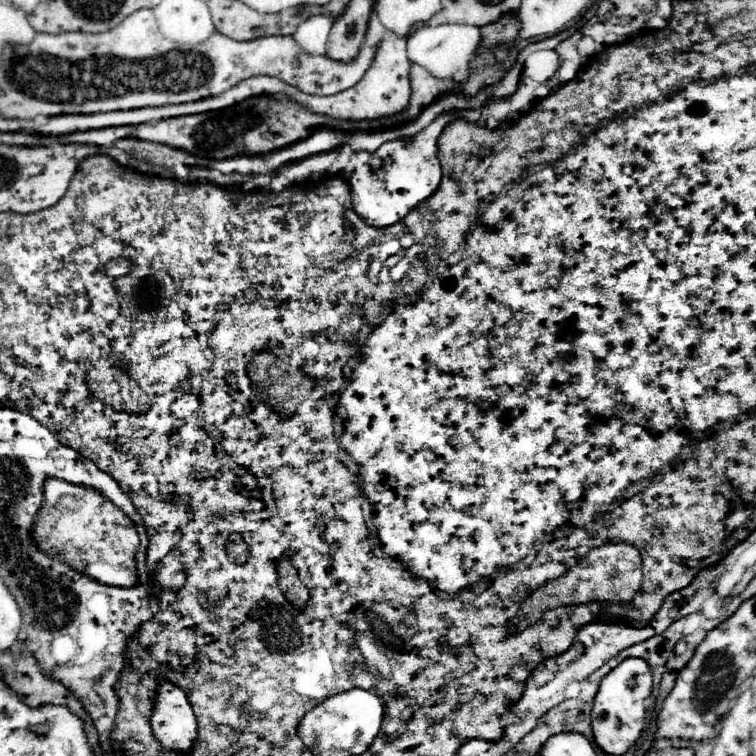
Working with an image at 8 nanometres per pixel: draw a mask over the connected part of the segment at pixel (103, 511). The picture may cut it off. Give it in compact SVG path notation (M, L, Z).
M49 479L47 483L55 483L57 487L47 489L47 499L31 529L39 551L69 563L75 571L99 583L119 587L135 585L135 551L139 547L135 525L113 503L93 489L85 489L61 479Z

